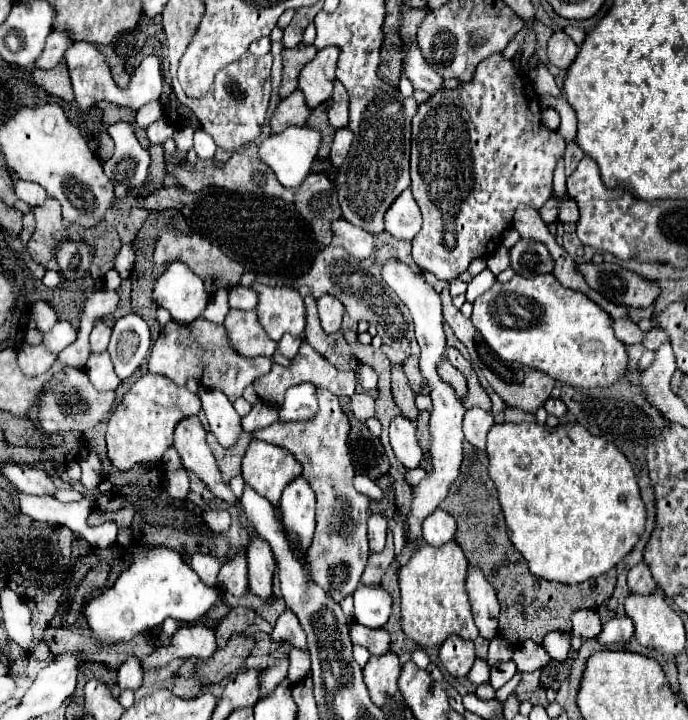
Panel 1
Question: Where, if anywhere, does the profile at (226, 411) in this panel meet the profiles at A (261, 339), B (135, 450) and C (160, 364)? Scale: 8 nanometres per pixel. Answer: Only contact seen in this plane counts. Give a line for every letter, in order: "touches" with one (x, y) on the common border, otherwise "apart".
A: apart
B: touches (200, 402)
C: touches (218, 389)

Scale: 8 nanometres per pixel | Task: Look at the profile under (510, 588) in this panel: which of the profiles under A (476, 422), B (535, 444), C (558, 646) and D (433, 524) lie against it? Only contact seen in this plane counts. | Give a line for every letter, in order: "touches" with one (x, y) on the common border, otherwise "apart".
A: touches (474, 445)
B: touches (517, 549)
C: touches (552, 631)
D: touches (453, 519)

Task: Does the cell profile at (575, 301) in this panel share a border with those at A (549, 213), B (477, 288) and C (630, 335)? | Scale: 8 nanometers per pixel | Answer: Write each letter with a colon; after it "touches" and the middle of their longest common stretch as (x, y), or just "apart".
A: apart
B: touches (484, 291)
C: touches (615, 334)

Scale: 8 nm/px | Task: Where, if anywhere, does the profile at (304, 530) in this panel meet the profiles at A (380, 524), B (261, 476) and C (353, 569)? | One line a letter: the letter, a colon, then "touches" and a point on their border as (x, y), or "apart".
A: apart
B: touches (284, 487)
C: touches (314, 511)

